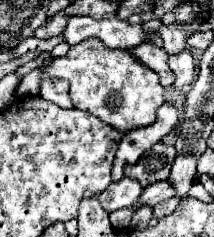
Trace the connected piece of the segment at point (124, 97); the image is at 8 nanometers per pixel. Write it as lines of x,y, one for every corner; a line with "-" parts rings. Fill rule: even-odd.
88,38
68,50
66,56
54,58
46,68
34,68
18,84
16,94
26,98
40,94
44,80
66,80
70,84
70,100
80,110
90,110
104,124
126,134
136,128
144,128
156,120
156,108
164,102
164,88
158,82
156,72
144,68
130,52
108,48
102,40

